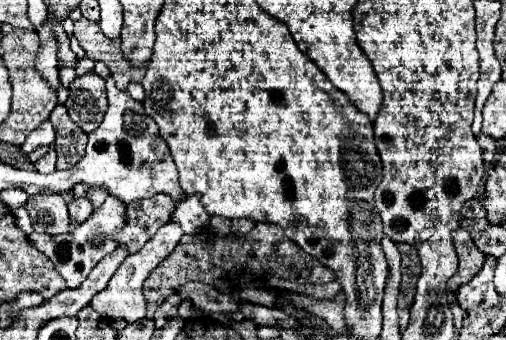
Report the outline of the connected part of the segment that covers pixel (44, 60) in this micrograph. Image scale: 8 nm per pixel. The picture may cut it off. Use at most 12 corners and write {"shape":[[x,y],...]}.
{"shape":[[52,24],[38,30],[40,52],[34,68],[58,92]]}

